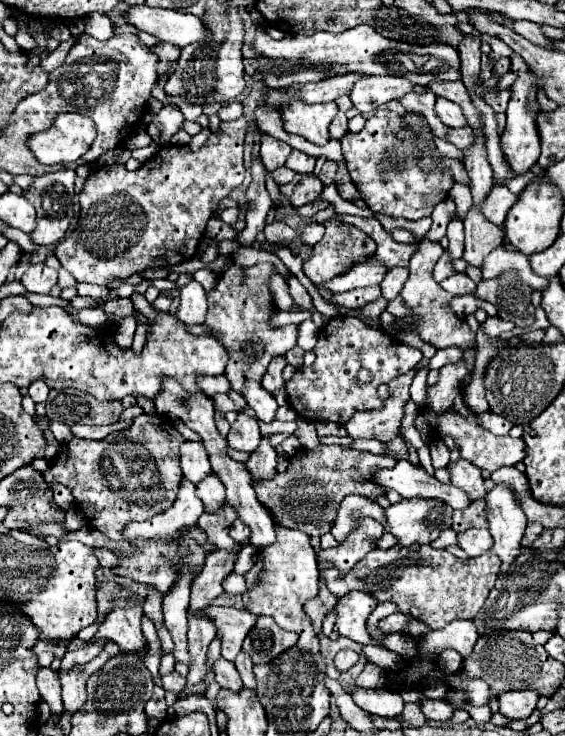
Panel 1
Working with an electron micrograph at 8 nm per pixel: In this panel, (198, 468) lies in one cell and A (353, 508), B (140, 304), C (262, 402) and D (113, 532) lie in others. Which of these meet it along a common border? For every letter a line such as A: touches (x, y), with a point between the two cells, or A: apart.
A: apart
B: apart
C: apart
D: touches (179, 459)

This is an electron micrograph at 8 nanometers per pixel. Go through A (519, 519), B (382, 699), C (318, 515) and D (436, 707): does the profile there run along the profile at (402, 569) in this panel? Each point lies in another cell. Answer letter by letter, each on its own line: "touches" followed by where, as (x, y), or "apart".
A: touches (499, 559)
B: apart
C: apart
D: apart

